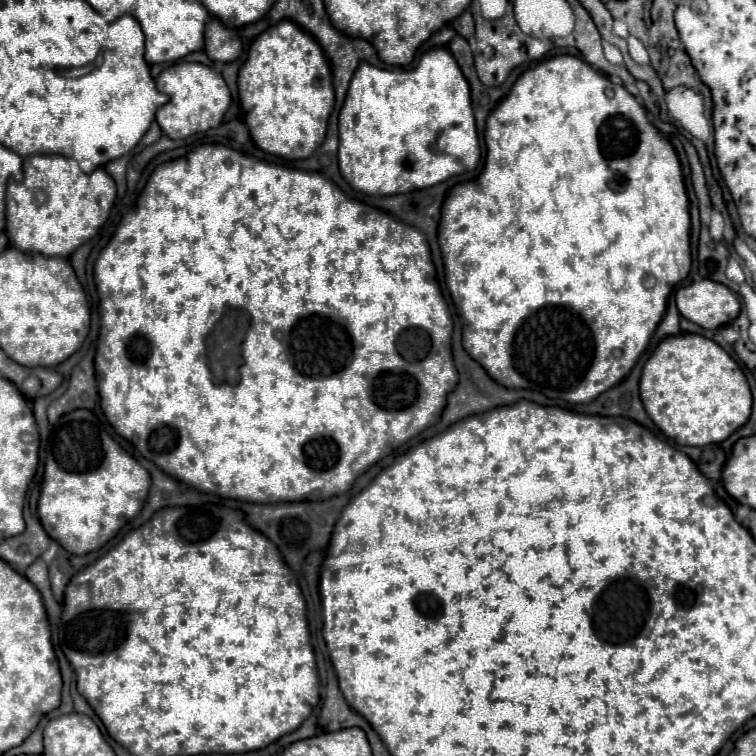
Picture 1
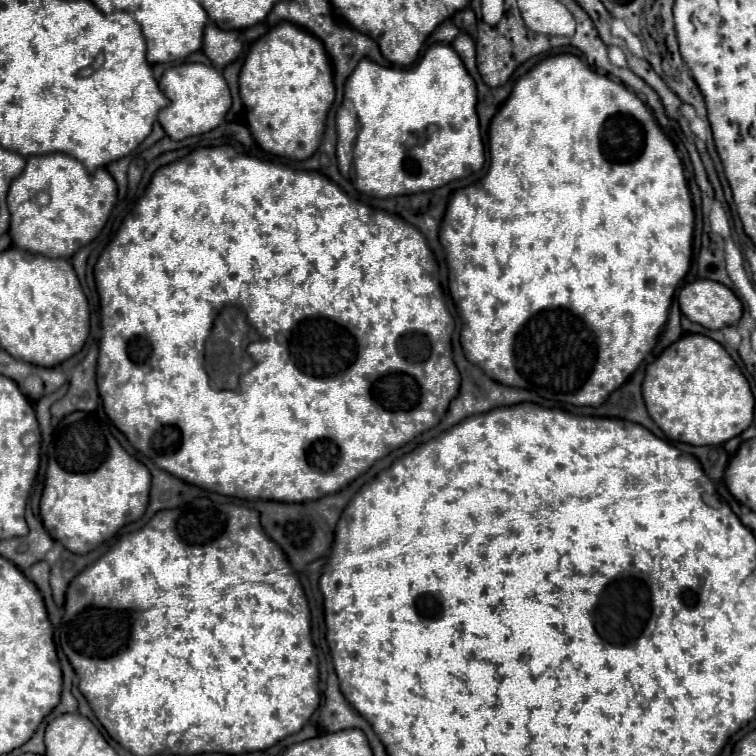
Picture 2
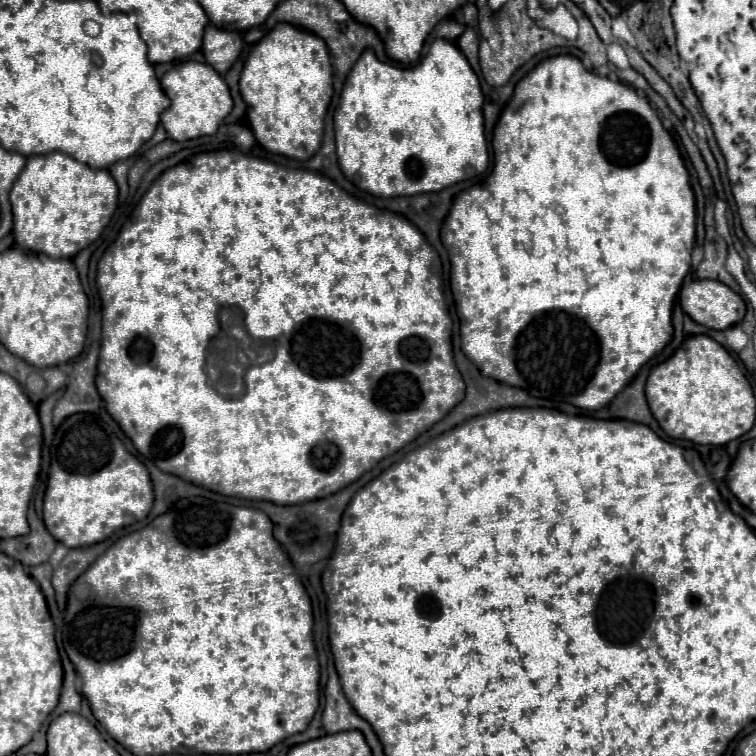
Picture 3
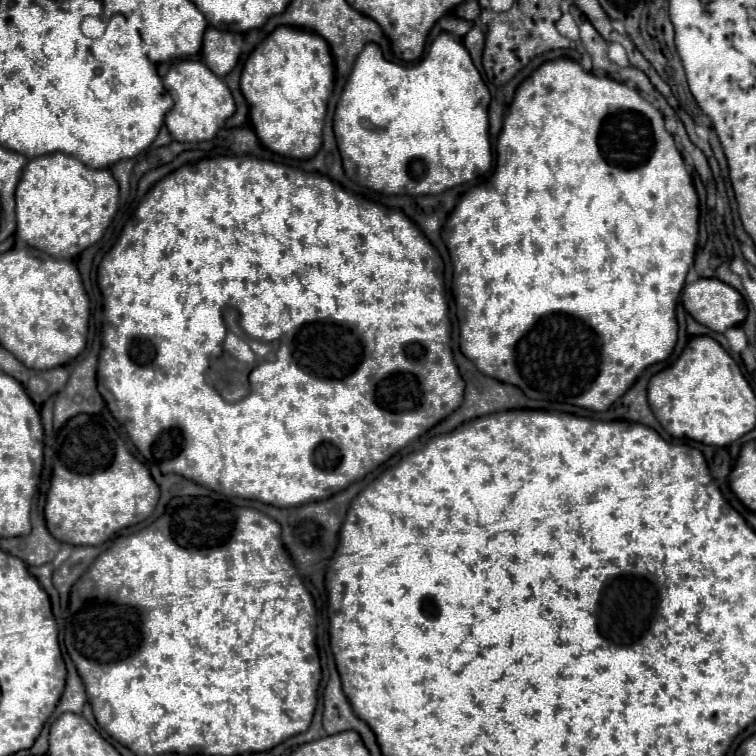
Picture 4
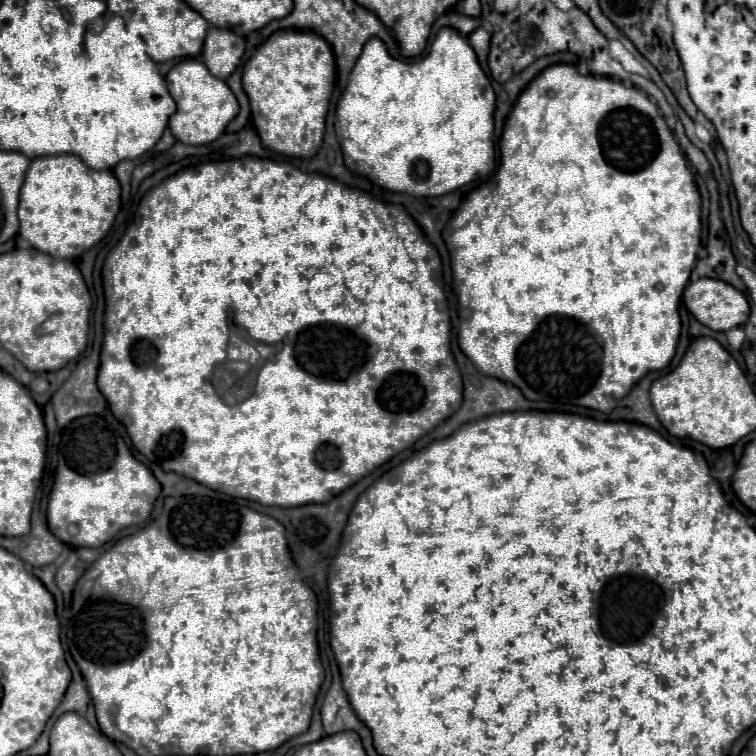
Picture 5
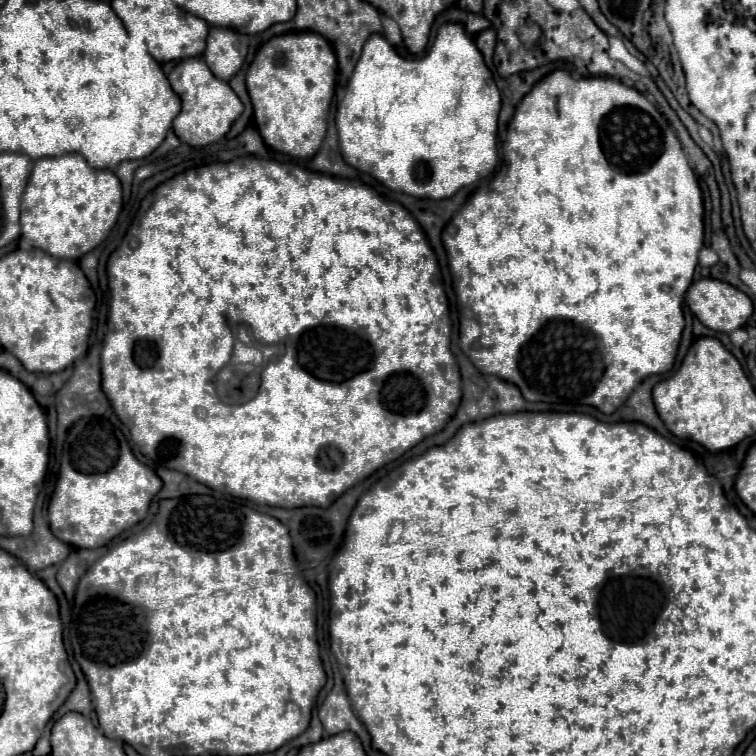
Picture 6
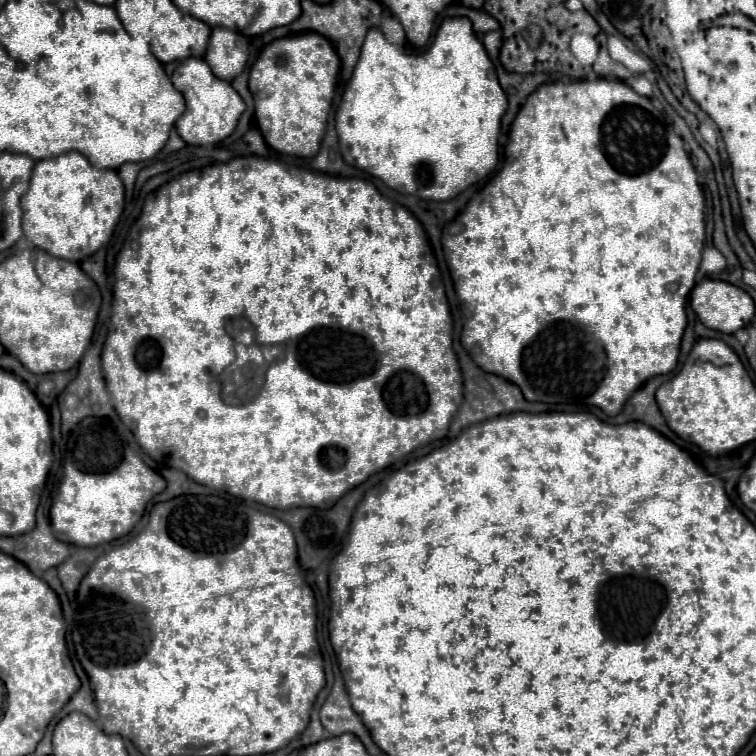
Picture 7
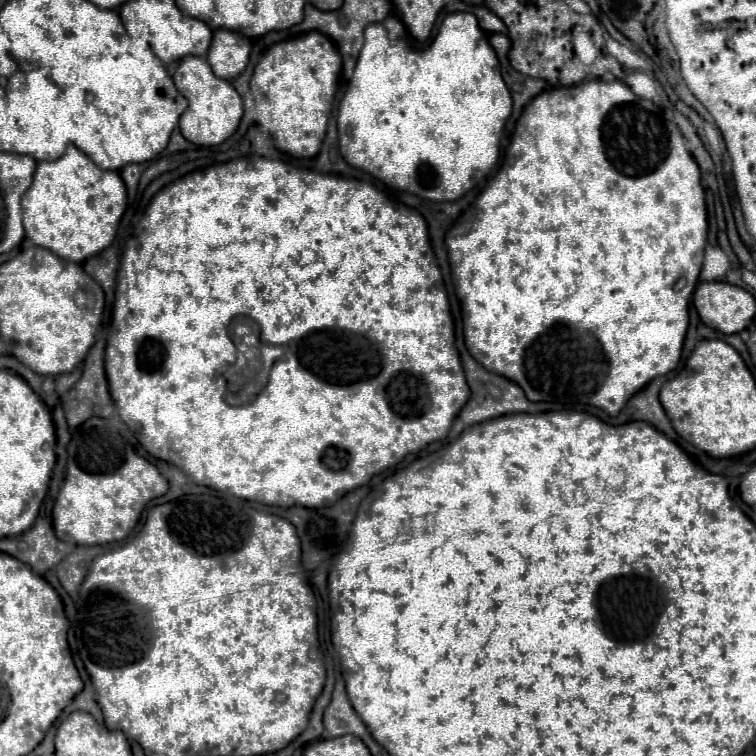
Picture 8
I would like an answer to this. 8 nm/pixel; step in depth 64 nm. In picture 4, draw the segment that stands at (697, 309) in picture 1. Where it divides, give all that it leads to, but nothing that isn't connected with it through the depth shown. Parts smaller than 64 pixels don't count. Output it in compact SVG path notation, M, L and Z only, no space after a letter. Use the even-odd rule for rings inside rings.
M700 278L694 284L686 284L682 304L696 322L714 332L742 324L748 314L744 296L718 278Z

